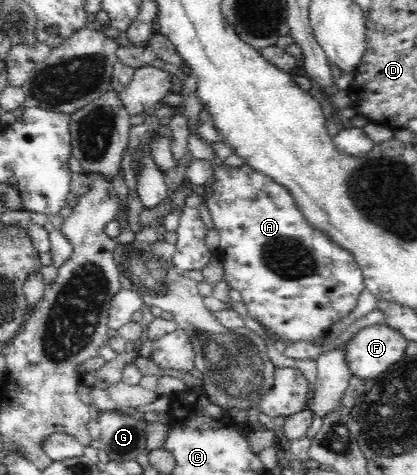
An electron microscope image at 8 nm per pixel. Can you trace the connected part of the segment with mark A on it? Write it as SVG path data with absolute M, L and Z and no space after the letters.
M247 164L237 168L222 165L214 171L215 189L206 201L214 228L220 235L223 281L237 289L251 319L271 330L278 341L315 341L327 333L333 323L341 321L357 305L364 287L362 269L350 252L331 242L328 235L307 223L291 193L273 179L251 170Z

